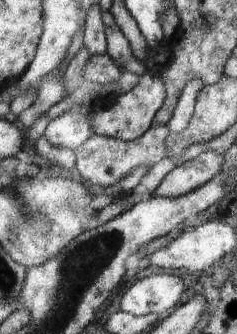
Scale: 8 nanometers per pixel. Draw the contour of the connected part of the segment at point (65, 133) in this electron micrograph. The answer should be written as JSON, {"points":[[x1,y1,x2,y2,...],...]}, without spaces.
{"points":[[75,107,51,120,45,135,54,145,79,152,94,136,86,115,89,108]]}

